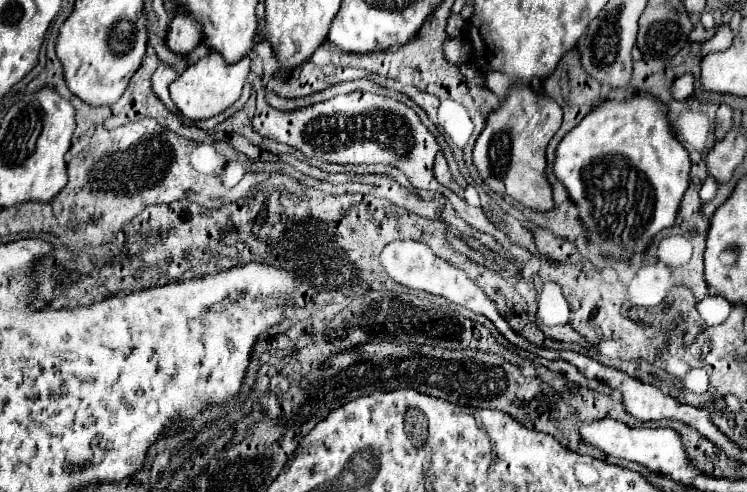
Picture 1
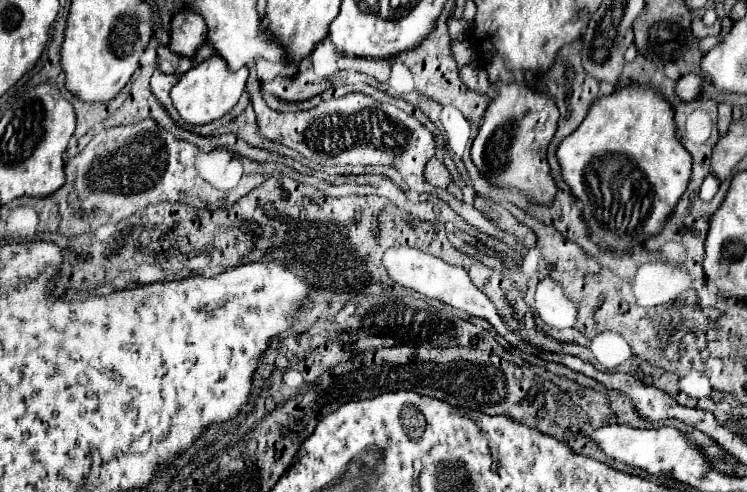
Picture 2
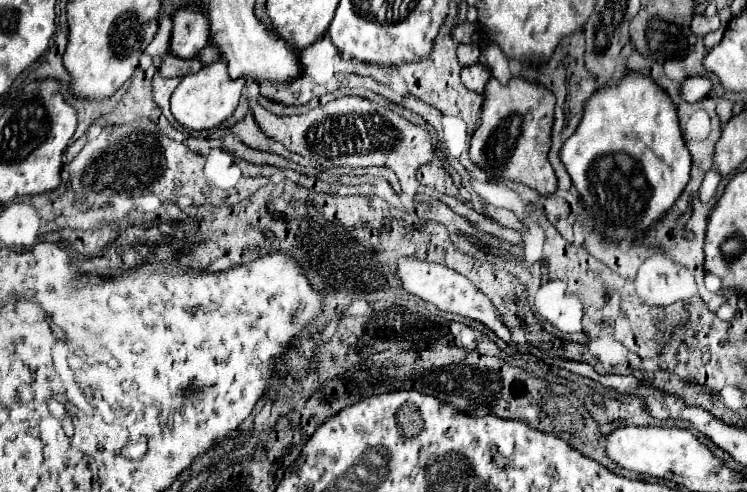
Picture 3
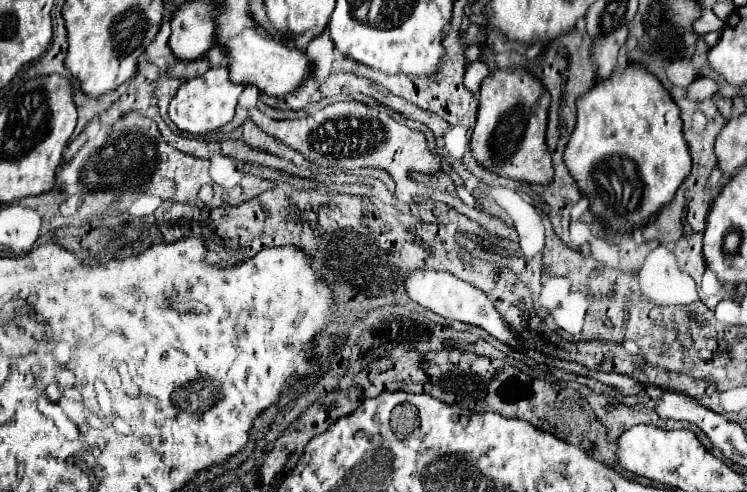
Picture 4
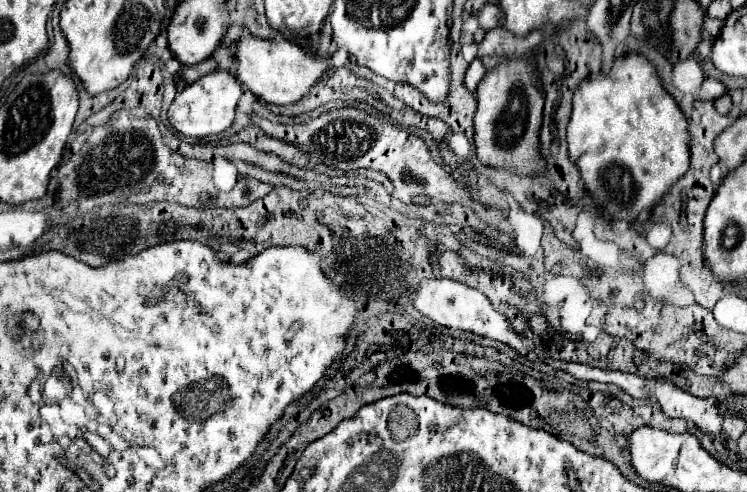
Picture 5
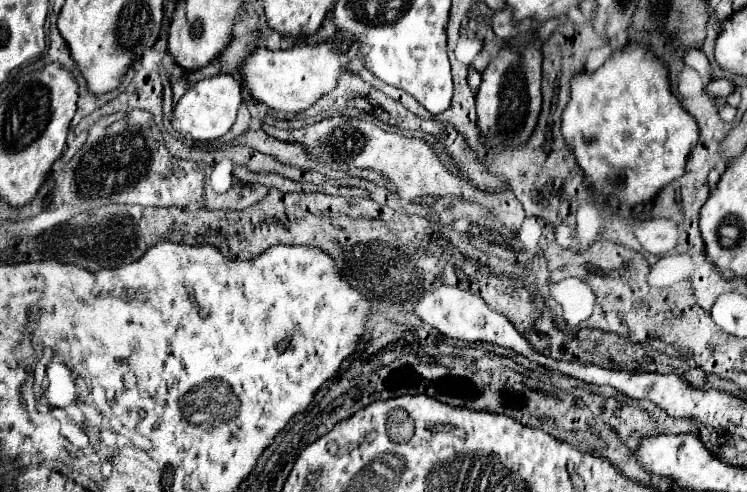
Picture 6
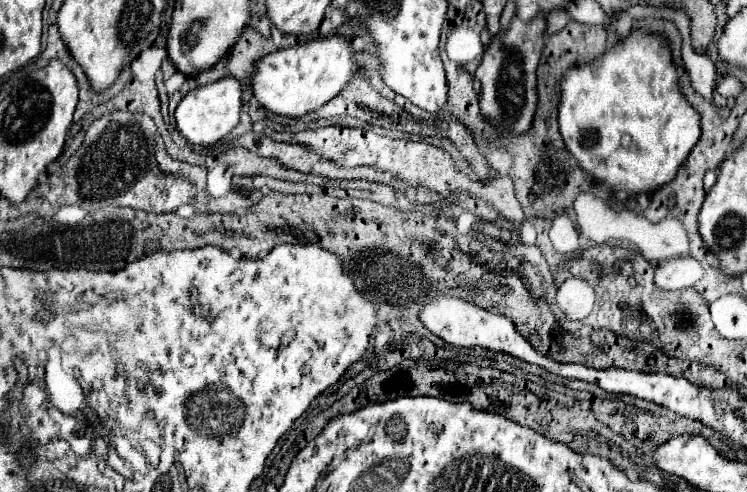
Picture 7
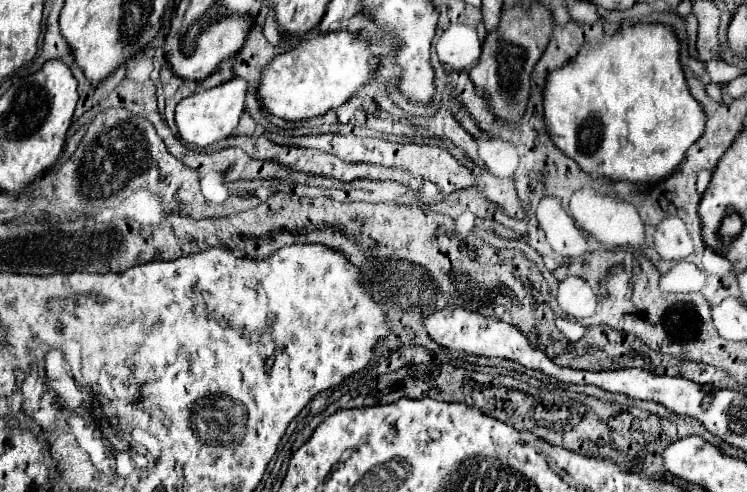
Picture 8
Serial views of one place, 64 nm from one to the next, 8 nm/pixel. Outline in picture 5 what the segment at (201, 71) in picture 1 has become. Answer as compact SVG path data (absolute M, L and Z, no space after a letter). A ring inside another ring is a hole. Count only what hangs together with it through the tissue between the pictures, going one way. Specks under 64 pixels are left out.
M214 70L202 76L200 80L186 84L184 90L176 94L174 102L168 108L168 120L184 136L190 138L212 136L230 128L240 96L242 96L242 86L232 74L228 70Z

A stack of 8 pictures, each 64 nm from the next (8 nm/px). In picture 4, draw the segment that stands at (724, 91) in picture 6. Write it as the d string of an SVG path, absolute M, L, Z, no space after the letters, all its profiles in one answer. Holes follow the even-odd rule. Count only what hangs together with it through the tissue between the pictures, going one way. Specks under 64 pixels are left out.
M696 78L696 80L688 86L686 96L688 96L688 100L692 100L692 102L700 102L700 100L712 98L716 92L718 92L718 84L716 84L712 78Z

